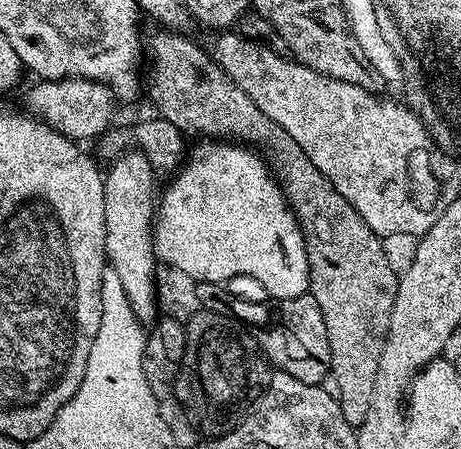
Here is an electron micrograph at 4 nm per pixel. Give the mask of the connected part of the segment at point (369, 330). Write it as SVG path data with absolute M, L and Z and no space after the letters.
M158 32L162 34L154 34L148 38L148 62L150 58L150 98L154 101L157 117L170 122L177 130L189 132L195 130L196 133L202 134L198 136L213 136L218 140L237 140L242 144L253 144L257 153L261 155L270 173L274 176L274 181L278 183L282 189L282 195L286 198L286 203L290 205L290 210L294 214L295 220L298 221L300 232L304 236L304 248L306 249L306 264L308 267L308 293L314 297L316 304L320 308L320 316L324 316L324 328L328 328L328 348L330 349L330 373L329 377L334 378L333 389L336 391L336 397L340 404L340 412L344 416L344 420L348 420L348 424L352 427L359 427L362 421L368 416L368 408L372 404L372 396L376 388L376 372L380 368L380 356L384 352L384 344L386 337L390 331L390 321L392 320L392 304L396 304L396 288L398 287L398 274L394 266L390 263L390 258L386 255L383 239L372 232L372 228L368 228L368 224L364 224L364 220L356 212L356 208L352 208L352 204L348 204L348 200L344 200L344 196L340 196L340 192L336 192L336 188L324 176L324 172L320 172L320 168L316 168L316 164L312 164L312 160L308 160L308 156L304 156L304 152L300 148L300 144L296 144L296 140L292 140L292 136L288 136L288 132L284 132L284 128L280 128L280 124L276 124L276 120L272 120L268 116L264 116L264 112L260 112L260 108L256 108L256 104L252 104L252 100L244 92L244 88L240 88L233 80L227 76L224 71L214 61L209 53L206 54L193 42L190 38L185 38L182 32Z

